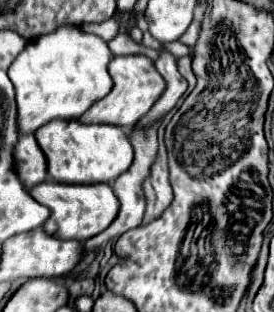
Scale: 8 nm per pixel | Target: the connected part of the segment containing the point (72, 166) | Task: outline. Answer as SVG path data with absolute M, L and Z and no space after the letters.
M49 121L35 133L47 159L47 171L57 183L113 183L133 163L129 137L117 125L85 125L81 121Z

